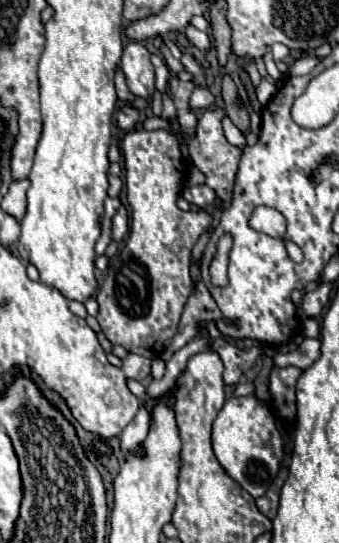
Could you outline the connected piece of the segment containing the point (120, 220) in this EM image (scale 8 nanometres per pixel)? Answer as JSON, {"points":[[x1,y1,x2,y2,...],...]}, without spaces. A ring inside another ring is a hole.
{"points":[[120,206,112,218,112,240,122,242,126,234,128,234,128,212,124,206]]}

